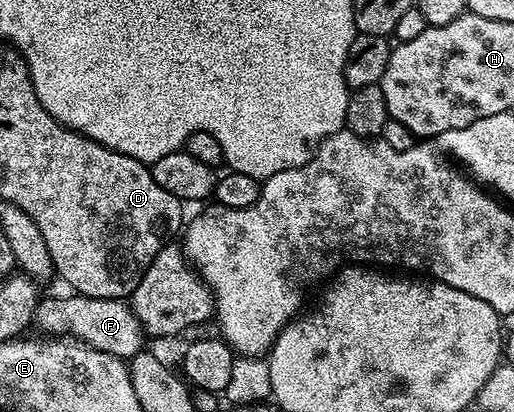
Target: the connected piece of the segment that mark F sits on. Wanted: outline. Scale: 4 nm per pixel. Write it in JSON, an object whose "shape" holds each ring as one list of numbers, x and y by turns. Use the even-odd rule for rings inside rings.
{"shape":[[67,295,71,297,47,297,40,296,39,303,35,308,34,328,43,335,54,335,57,337,74,337,77,341,85,341,89,347,97,351,105,351,114,357,130,359,138,353,144,352,145,334,132,311,130,304,123,299,93,299,92,297,80,297,78,295]]}

